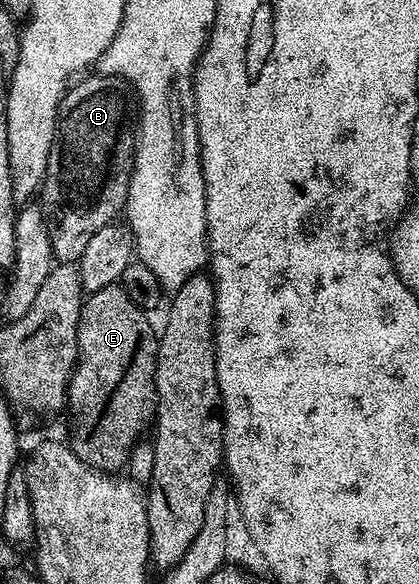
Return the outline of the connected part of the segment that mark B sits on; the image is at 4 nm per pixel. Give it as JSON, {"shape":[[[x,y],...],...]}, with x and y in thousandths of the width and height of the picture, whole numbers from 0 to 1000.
{"shape":[[[205,128],[200,134],[193,134],[205,134],[205,137],[193,137],[186,144],[181,139],[181,142],[158,156],[153,168],[146,171],[146,178],[136,183],[136,214],[131,216],[131,229],[126,231],[122,271],[112,277],[107,313],[100,315],[93,324],[93,349],[105,361],[110,377],[117,378],[117,406],[126,411],[126,435],[129,440],[146,449],[191,447],[198,428],[208,428],[208,414],[217,414],[222,402],[232,399],[234,394],[246,394],[246,387],[272,382],[272,378],[296,365],[298,348],[303,346],[303,325],[308,324],[313,296],[317,295],[317,272],[322,271],[322,257],[327,255],[322,200],[332,192],[332,173],[317,156],[315,144],[305,144],[289,130],[229,128],[232,130]]]}

